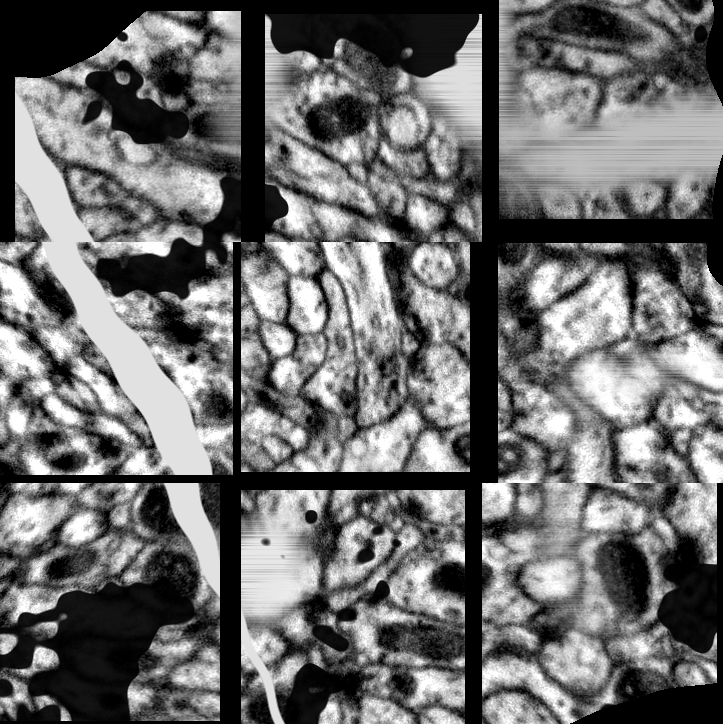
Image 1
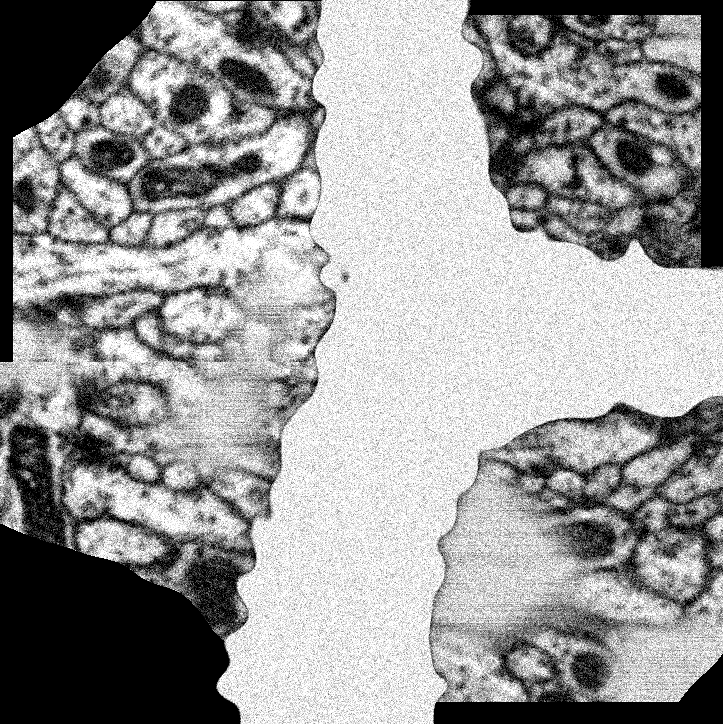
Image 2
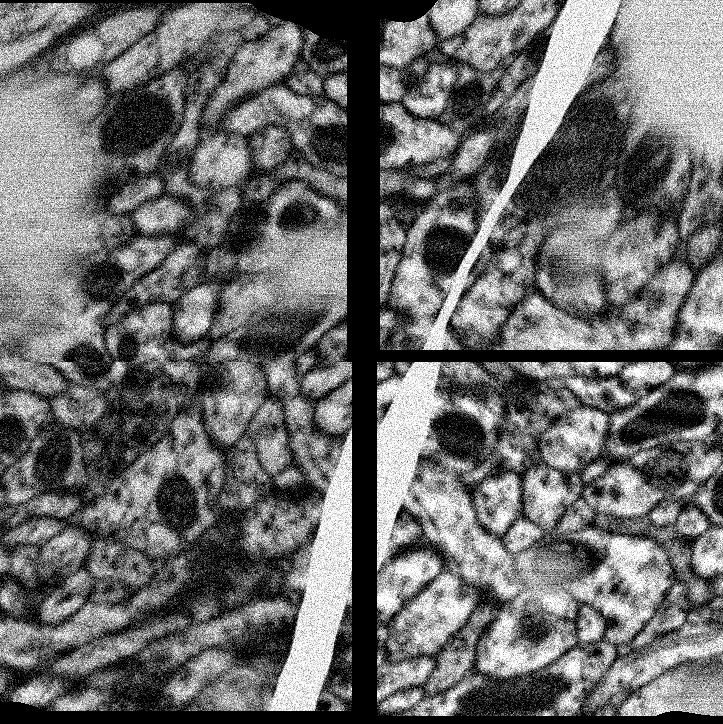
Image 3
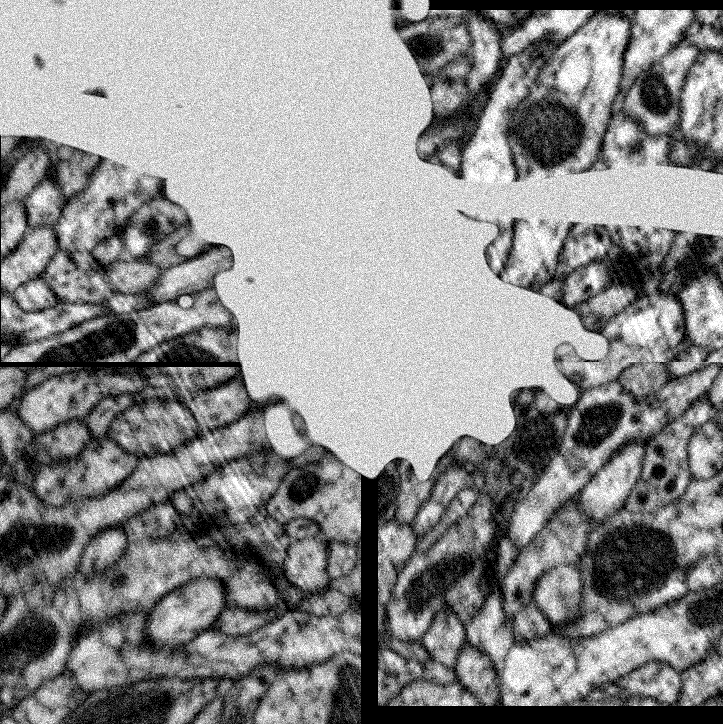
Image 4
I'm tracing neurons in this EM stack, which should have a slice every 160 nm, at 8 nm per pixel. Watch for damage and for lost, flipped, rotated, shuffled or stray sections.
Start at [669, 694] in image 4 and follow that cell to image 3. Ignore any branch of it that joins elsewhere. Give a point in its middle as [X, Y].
[536, 711]

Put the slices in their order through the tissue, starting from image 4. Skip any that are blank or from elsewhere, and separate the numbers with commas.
4, 3, 1, 2

